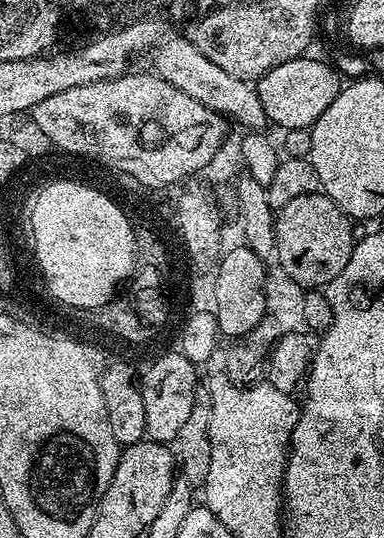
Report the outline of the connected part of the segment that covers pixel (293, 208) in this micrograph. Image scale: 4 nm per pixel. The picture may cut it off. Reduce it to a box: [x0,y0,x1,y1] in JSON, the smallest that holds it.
[275,190,354,290]

